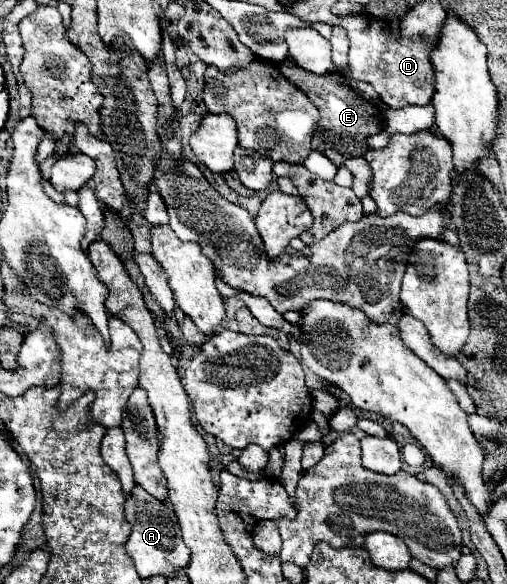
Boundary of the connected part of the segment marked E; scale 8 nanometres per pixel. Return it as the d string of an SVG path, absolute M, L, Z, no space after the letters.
M285 60L279 68L289 82L293 82L295 86L299 86L301 92L305 92L309 96L309 100L317 106L317 110L321 112L321 120L319 120L319 126L313 134L313 150L325 154L335 166L343 166L345 160L353 158L353 156L363 156L367 152L367 136L371 134L377 134L383 130L383 114L381 110L359 98L355 92L351 92L353 88L347 86L349 82L337 74L337 72L331 72L331 74L311 74L307 70L299 70L297 64L293 64L291 60Z

